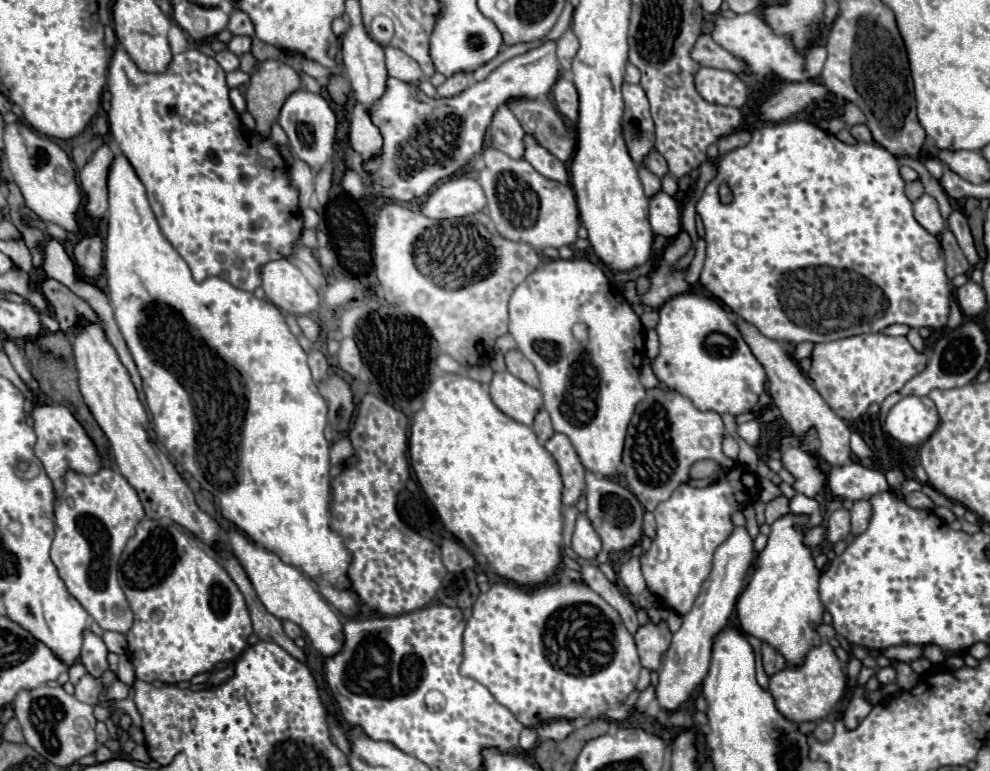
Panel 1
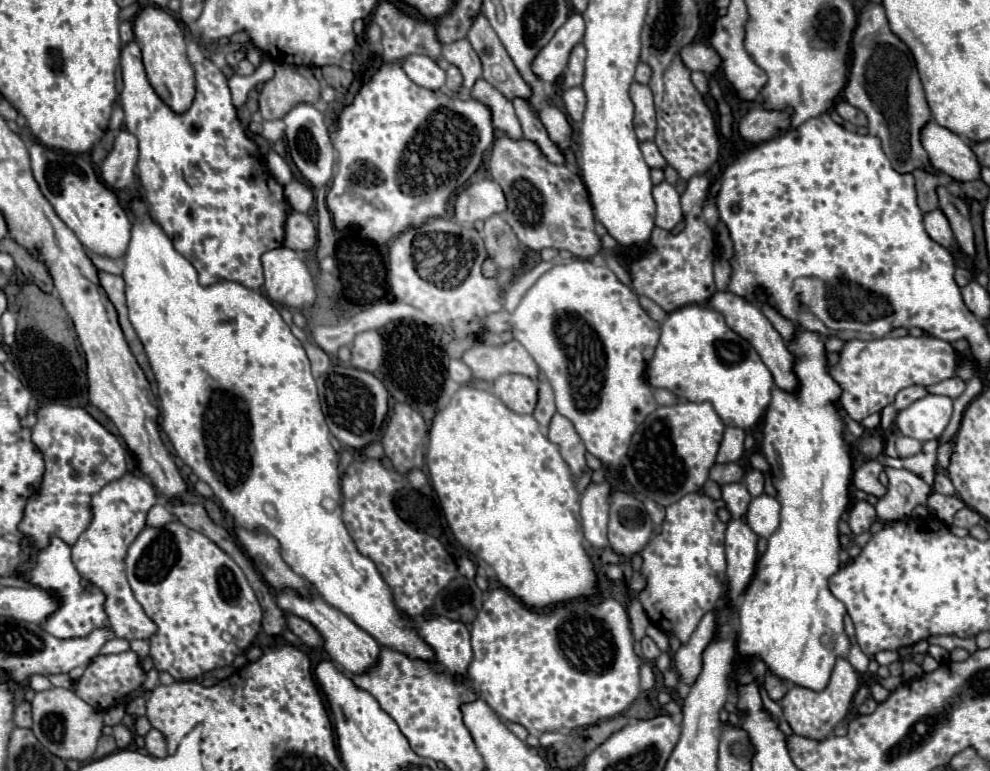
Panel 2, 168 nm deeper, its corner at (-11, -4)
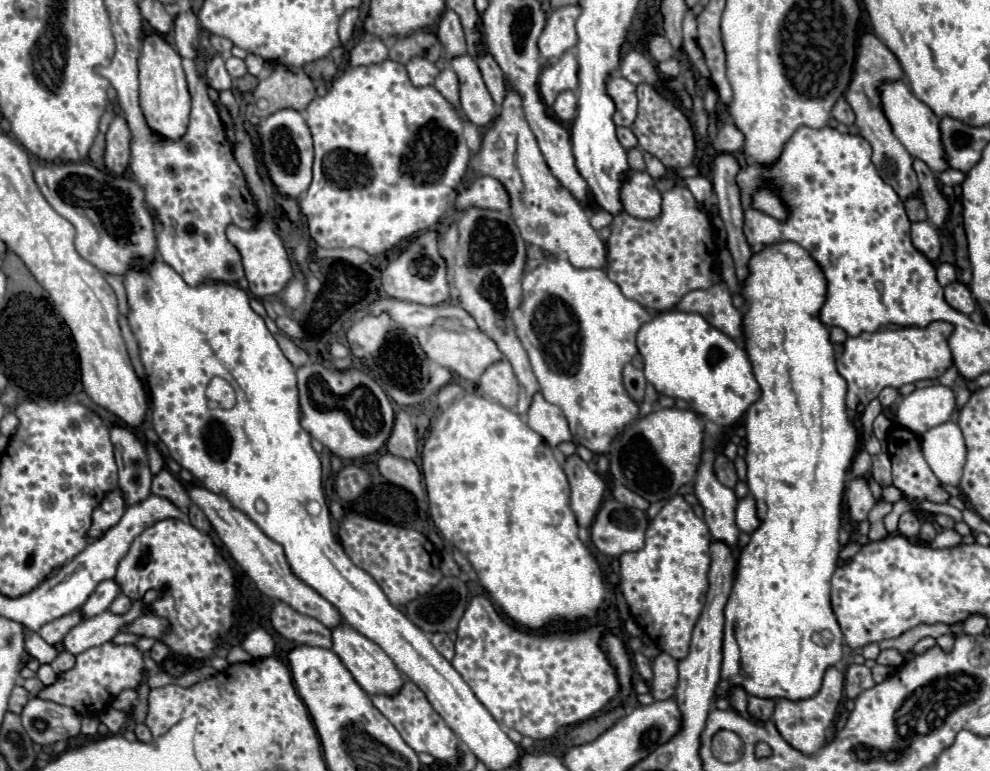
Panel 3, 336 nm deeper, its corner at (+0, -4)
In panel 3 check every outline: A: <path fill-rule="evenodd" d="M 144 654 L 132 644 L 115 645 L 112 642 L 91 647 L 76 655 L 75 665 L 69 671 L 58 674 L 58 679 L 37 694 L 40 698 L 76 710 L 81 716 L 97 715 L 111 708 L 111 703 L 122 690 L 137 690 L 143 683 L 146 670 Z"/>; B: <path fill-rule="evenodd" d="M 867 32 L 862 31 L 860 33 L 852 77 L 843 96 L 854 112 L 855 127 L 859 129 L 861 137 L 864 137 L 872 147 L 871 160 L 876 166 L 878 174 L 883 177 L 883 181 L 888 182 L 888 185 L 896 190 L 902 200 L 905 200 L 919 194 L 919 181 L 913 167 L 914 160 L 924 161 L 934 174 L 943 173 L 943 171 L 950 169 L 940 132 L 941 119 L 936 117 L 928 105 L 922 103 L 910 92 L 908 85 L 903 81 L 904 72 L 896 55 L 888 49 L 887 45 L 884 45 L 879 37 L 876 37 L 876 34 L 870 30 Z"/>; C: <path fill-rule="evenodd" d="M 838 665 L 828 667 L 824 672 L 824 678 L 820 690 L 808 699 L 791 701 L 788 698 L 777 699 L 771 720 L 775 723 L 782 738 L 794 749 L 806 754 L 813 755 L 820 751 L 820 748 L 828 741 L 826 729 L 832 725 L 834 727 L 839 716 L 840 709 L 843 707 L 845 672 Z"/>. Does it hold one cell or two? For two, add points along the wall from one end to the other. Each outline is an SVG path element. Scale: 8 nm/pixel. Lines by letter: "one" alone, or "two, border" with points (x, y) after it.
A: one
B: two, border (902, 80), (887, 81), (880, 88), (880, 96), (883, 113), (893, 134), (915, 159)
C: one

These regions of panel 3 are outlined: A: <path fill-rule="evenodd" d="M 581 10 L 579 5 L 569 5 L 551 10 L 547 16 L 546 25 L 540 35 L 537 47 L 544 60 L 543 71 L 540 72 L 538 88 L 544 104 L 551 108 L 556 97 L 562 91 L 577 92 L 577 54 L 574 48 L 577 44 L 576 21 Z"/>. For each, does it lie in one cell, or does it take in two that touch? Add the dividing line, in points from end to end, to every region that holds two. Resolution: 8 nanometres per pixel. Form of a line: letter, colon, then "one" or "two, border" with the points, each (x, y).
A: two, border (573, 50), (568, 49), (559, 57), (546, 63)

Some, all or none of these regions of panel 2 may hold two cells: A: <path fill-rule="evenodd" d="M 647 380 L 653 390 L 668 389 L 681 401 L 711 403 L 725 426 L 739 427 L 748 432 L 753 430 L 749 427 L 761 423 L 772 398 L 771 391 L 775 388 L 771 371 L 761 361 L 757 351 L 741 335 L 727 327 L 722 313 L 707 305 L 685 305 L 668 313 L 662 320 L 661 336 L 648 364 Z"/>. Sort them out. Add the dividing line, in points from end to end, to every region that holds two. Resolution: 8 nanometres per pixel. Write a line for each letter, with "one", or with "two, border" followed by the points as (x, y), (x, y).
A: one

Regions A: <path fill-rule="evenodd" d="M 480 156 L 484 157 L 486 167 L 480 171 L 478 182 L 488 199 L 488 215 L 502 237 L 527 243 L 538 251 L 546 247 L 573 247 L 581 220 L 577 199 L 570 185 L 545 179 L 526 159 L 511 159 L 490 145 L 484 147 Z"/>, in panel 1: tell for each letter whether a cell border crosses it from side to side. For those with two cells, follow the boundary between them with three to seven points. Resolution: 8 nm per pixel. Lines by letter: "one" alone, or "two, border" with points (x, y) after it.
A: one

